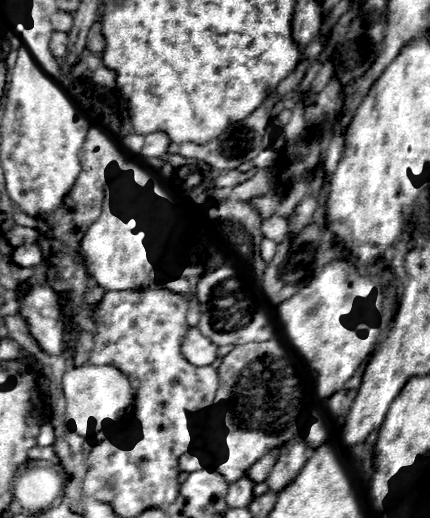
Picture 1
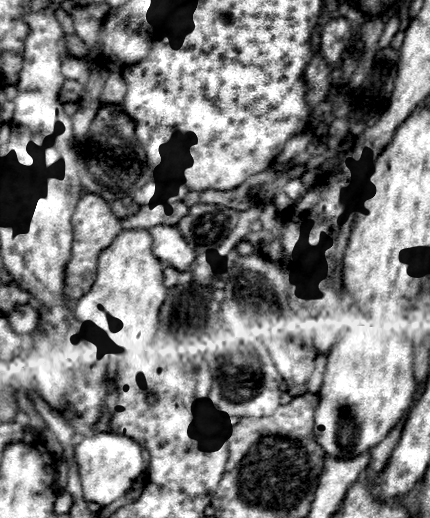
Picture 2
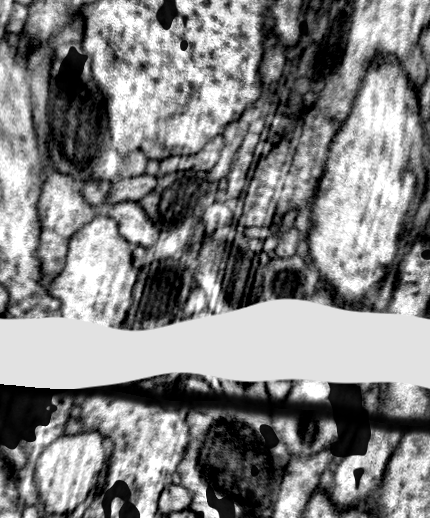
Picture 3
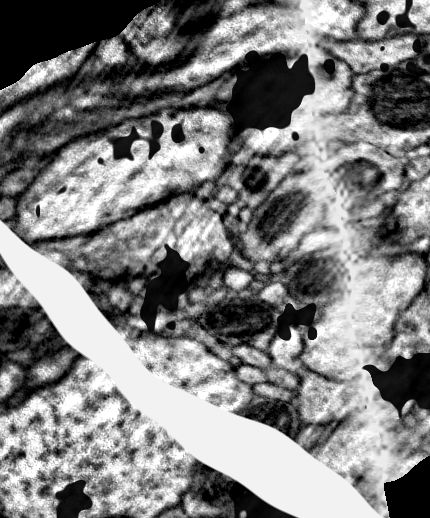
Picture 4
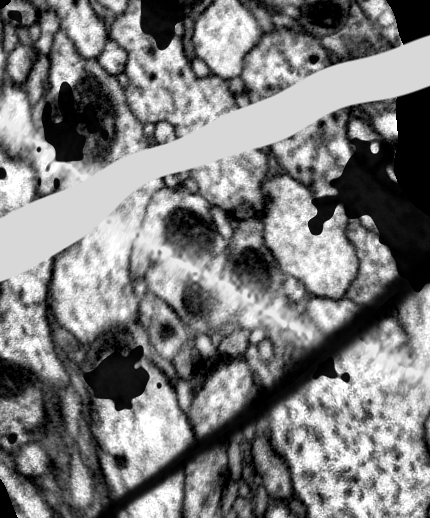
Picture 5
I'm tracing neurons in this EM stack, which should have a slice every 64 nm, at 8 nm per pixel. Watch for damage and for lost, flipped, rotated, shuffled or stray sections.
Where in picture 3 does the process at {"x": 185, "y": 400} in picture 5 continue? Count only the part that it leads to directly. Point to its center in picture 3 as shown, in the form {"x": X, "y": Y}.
{"x": 304, "y": 218}

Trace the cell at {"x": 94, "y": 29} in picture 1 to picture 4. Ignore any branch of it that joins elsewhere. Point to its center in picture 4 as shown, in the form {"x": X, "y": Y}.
{"x": 176, "y": 513}

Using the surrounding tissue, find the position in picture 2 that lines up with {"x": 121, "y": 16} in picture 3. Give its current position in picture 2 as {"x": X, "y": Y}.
{"x": 165, "y": 76}

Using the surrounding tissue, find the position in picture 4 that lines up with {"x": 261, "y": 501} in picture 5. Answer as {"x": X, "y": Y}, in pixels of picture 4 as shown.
{"x": 34, "y": 354}

